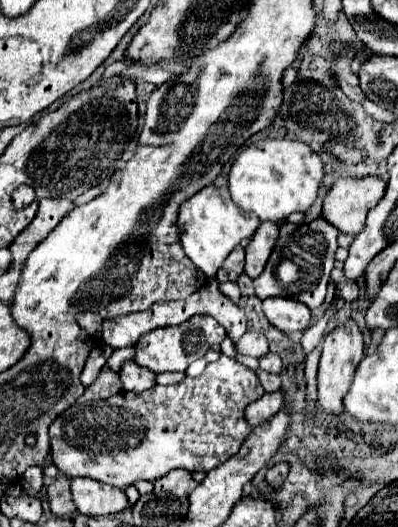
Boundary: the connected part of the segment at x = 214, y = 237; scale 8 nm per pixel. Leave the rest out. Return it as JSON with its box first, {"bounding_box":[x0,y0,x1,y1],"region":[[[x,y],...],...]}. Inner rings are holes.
{"bounding_box":[179,185,259,277],"region":[[[207,185],[197,195],[185,201],[179,209],[179,229],[181,229],[181,243],[189,259],[207,275],[215,277],[219,265],[227,259],[227,255],[245,239],[251,237],[259,227],[259,217],[255,213],[247,213],[239,209],[225,187]]]}

